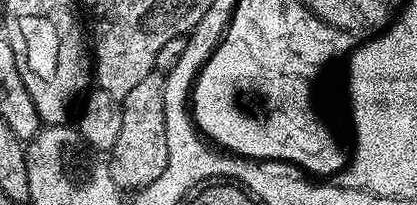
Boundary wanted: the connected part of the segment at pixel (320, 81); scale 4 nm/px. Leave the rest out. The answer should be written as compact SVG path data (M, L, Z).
M336 29L336 33L344 33L344 37L348 37L348 49L344 49L344 53L328 53L328 61L324 61L324 65L320 65L320 69L316 69L316 73L312 73L312 81L308 81L308 109L312 109L312 117L316 117L316 121L320 121L320 125L324 125L324 129L328 129L328 133L332 133L332 141L336 141L336 145L340 145L340 153L344 153L344 161L340 161L340 165L336 165L336 169L328 169L328 173L320 173L320 169L308 169L308 165L300 165L300 161L292 161L292 157L264 157L264 153L240 153L240 149L232 149L232 145L224 145L224 141L220 141L220 137L212 137L212 133L208 133L208 129L204 129L204 125L200 125L199 115L188 112L188 125L192 128L192 137L196 137L196 145L200 145L200 149L204 149L205 155L211 157L220 157L220 161L240 161L240 165L244 165L244 169L272 169L272 165L288 165L288 169L296 169L296 173L300 173L300 177L304 177L304 181L308 181L308 185L324 185L324 189L344 189L344 185L340 183L340 177L346 173L348 167L354 165L352 155L356 151L356 143L350 139L352 137L352 119L346 113L336 113L336 105L342 99L344 91L340 91L338 87L338 73L346 67L352 65L352 55L360 53L361 49L368 48L373 45L372 39L366 37L358 37L352 35L350 31L342 31Z

